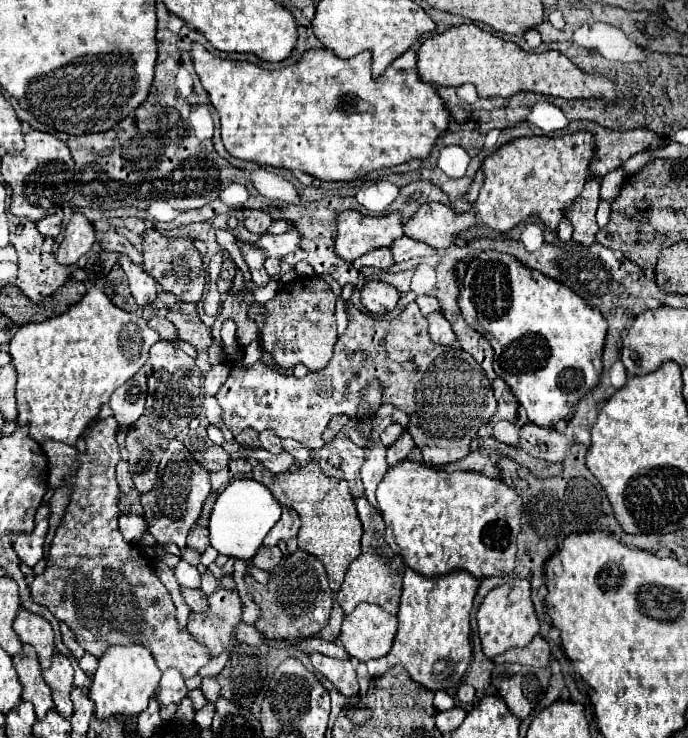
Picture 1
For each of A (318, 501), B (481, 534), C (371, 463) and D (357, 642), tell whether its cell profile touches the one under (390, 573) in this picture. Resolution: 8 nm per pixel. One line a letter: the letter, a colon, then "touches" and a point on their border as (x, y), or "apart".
A: touches (360, 544)
B: touches (387, 542)
C: touches (370, 502)
D: touches (373, 604)

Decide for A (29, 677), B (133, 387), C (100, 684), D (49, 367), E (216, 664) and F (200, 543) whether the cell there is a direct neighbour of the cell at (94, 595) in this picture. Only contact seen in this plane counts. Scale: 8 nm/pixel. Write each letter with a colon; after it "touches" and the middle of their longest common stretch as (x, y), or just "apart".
A: apart
B: touches (116, 421)
C: touches (135, 644)
D: touches (57, 442)
E: touches (204, 664)
F: apart

